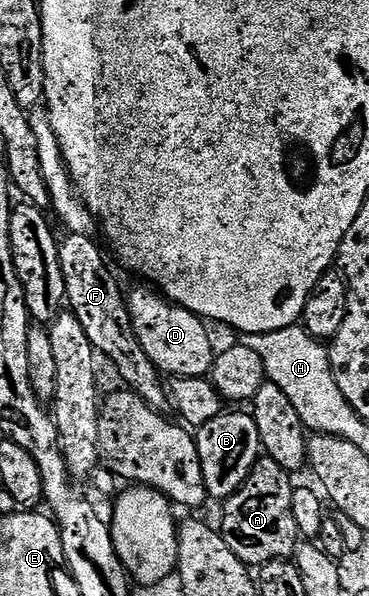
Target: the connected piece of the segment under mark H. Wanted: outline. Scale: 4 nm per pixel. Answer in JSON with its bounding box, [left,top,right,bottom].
[242,325,349,435]

